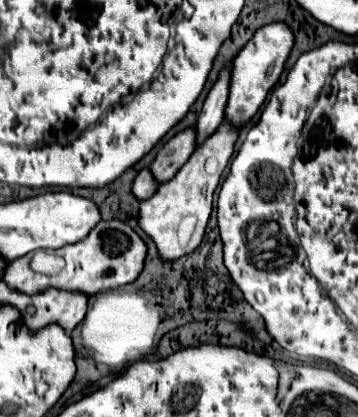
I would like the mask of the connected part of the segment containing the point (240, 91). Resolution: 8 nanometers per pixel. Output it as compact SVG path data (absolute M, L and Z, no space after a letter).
M268 24L262 26L254 38L238 52L238 56L232 60L230 68L230 92L228 92L228 104L224 108L224 120L232 128L242 128L264 104L270 88L278 82L284 62L292 50L294 36L290 34L290 28L286 24Z

